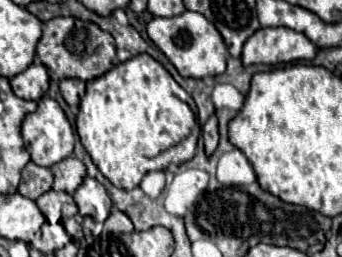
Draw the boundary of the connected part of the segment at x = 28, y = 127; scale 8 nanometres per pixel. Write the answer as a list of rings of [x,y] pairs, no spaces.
[[[42,97],[38,109],[26,115],[22,139],[32,161],[40,167],[52,167],[70,157],[74,149],[74,131],[60,105],[50,97]]]

